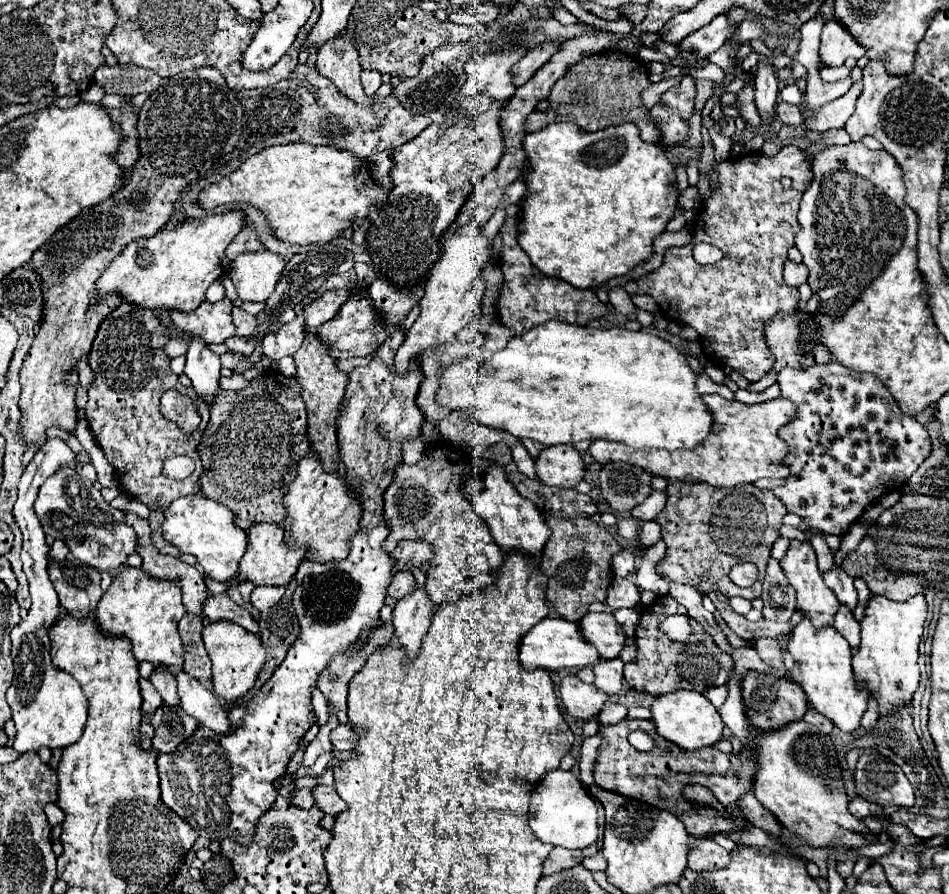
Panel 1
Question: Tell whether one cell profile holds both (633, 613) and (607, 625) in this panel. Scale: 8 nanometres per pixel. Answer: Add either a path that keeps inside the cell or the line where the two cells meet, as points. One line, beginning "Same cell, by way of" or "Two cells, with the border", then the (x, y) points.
Two cells, with the border (612, 611), (612, 613), (615, 615), (615, 618), (617, 619), (617, 622), (621, 624), (623, 630), (625, 631), (625, 634), (629, 638)

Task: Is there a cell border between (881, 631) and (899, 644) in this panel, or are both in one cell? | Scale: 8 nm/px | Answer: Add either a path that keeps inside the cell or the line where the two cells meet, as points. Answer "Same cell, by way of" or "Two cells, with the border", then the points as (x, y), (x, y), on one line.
Same cell, by way of (894, 634)

